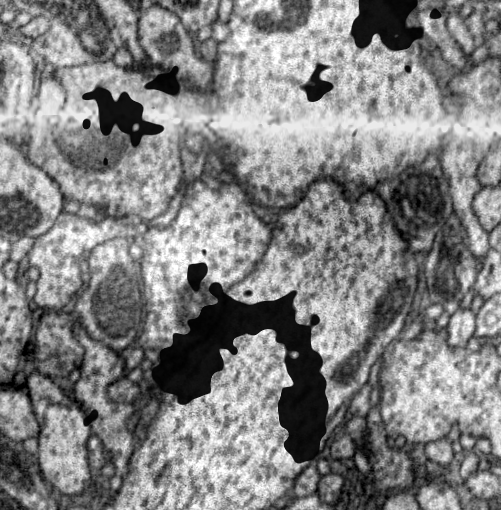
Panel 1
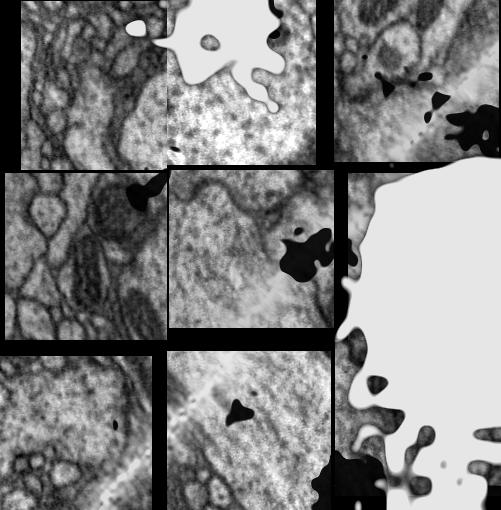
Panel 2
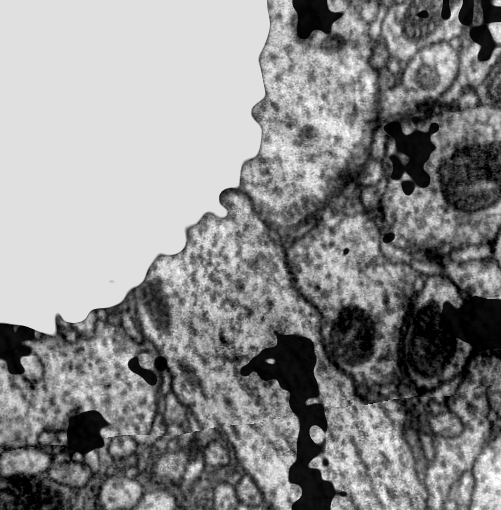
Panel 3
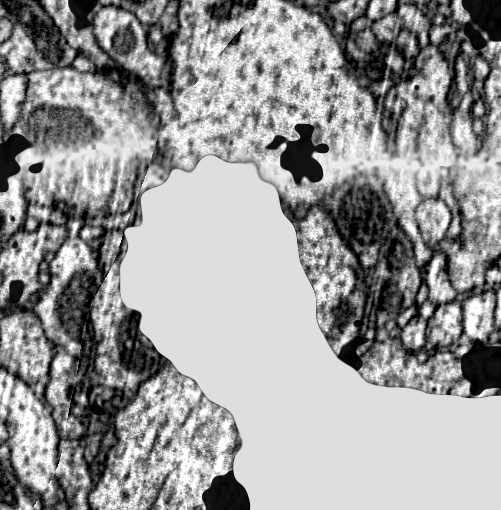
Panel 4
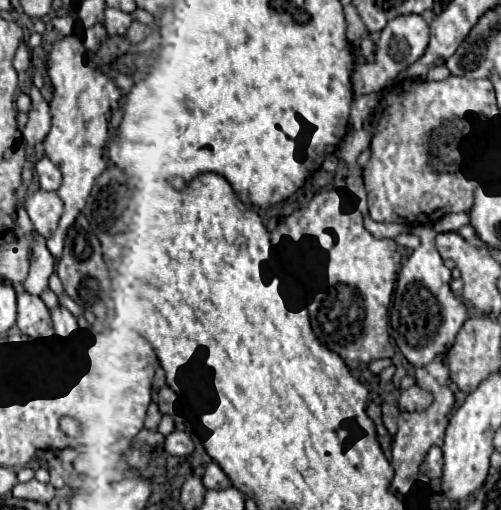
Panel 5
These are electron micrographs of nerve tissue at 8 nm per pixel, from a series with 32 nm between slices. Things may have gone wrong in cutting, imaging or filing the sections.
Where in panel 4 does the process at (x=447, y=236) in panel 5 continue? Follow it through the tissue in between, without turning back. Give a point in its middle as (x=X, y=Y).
(x=21, y=254)

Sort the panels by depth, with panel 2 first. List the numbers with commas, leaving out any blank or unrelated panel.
2, 1, 3, 4, 5

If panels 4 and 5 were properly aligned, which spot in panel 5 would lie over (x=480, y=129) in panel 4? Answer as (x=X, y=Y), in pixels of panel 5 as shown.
(x=21, y=120)

